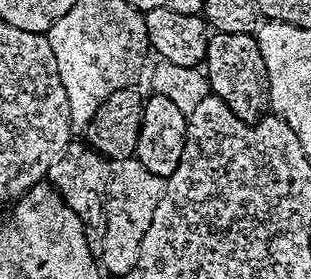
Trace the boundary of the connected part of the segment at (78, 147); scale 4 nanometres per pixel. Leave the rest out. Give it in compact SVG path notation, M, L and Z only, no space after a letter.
M71 140L59 156L55 156L55 164L51 164L47 178L61 193L61 198L79 216L85 229L87 248L91 248L94 256L103 252L103 240L107 236L107 212L105 202L109 198L109 182L113 178L114 167L110 159L94 150L92 146L81 140Z

